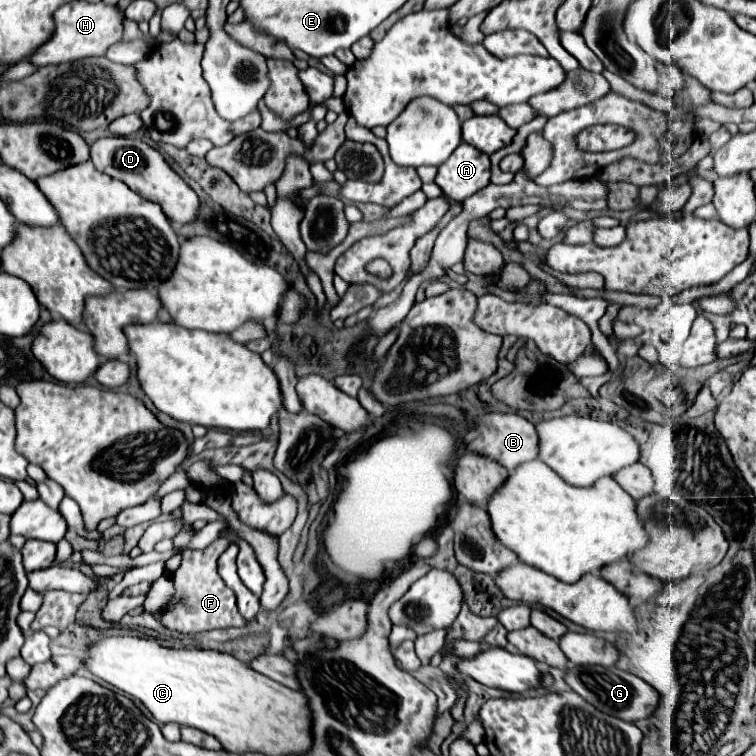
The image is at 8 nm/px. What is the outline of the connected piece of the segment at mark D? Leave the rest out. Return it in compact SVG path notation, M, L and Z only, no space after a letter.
M134 137L98 139L90 147L90 159L98 171L102 171L114 179L120 179L132 191L142 195L144 199L158 203L174 225L186 225L186 223L196 221L196 217L200 213L198 195L186 185L186 181L178 173L172 171L172 167L166 163L162 153L158 149L150 147L148 143L144 143L142 139L134 139Z

